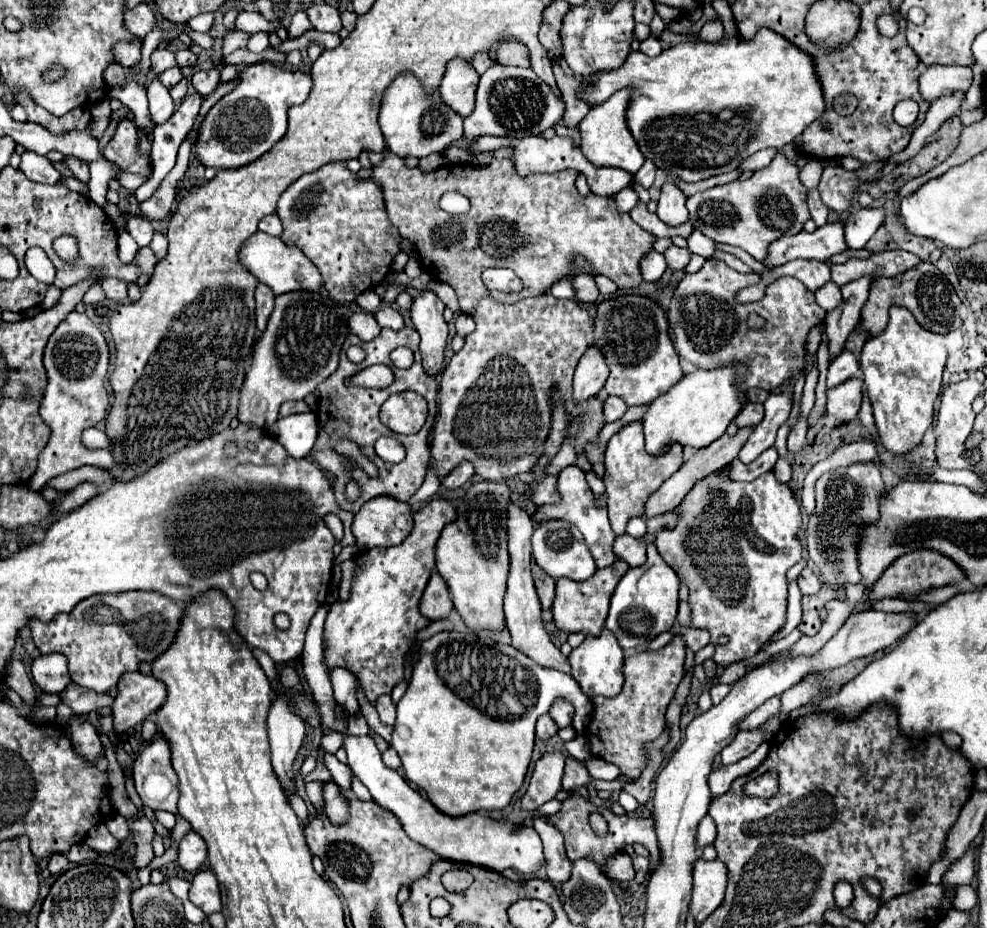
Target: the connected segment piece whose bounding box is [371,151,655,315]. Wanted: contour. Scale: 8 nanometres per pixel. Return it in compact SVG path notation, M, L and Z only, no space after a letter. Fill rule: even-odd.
M387 153L381 165L373 167L371 179L383 187L387 215L391 223L401 231L401 237L411 241L421 257L423 267L437 277L439 281L451 285L457 293L459 307L463 313L475 309L475 305L487 295L487 289L481 281L481 273L487 267L509 267L521 279L523 289L519 293L501 293L491 291L493 299L501 301L521 301L527 297L537 297L549 291L549 287L565 277L571 271L573 255L583 255L599 275L613 279L621 289L637 287L643 277L639 271L639 261L649 251L653 251L655 235L643 231L637 223L631 221L629 213L619 213L615 209L615 201L611 197L589 195L581 197L575 187L575 171L559 171L559 173L535 173L529 177L517 175L515 167L509 159L495 159L487 167L471 167L471 165L455 165L455 167L441 167L437 171L425 173L419 167L407 167L403 159L395 153ZM447 191L459 191L471 201L471 211L467 215L449 215L439 207L439 199Z

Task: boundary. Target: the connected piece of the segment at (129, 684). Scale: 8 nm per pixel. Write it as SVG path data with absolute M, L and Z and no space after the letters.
M139 671L127 673L119 679L117 697L113 703L113 731L123 735L127 729L143 723L151 713L155 713L163 699L167 697L167 689L163 681L153 675L143 675Z

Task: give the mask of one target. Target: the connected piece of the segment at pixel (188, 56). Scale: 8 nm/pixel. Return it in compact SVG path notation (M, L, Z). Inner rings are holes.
M181 49L175 53L175 59L177 59L179 67L191 67L191 65L195 65L197 55L191 49Z

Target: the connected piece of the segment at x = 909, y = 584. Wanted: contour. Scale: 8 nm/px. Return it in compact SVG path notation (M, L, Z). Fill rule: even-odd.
M913 551L907 553L903 557L899 557L895 563L889 565L889 569L883 573L883 577L873 585L873 593L871 599L883 599L883 597L897 597L899 593L909 593L911 597L925 593L929 589L937 589L937 587L945 587L953 581L963 581L965 575L961 571L959 565L955 565L949 557L943 557L937 551Z

